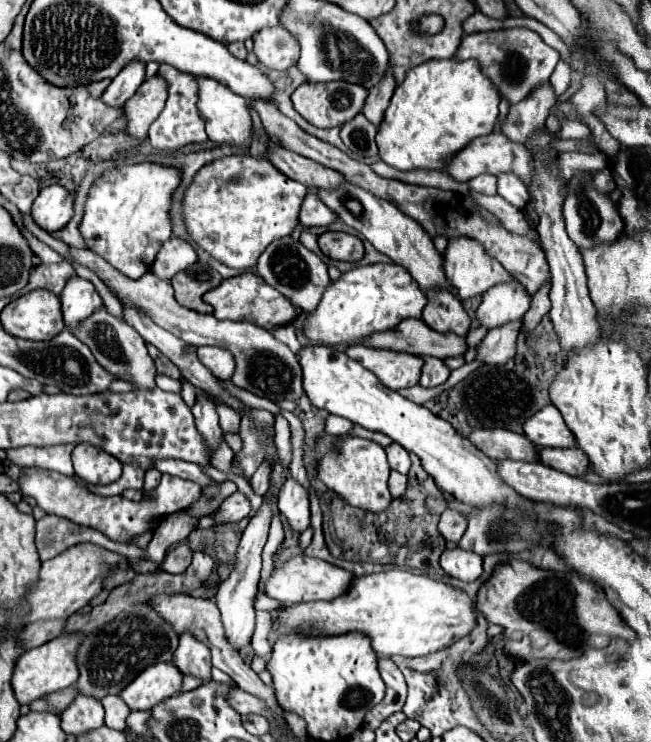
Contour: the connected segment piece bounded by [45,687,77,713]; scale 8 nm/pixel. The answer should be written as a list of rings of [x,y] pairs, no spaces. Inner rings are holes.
[[[67,687],[67,689],[63,689],[63,691],[55,691],[55,693],[47,695],[45,701],[47,701],[47,705],[49,705],[51,709],[55,709],[55,713],[61,713],[61,711],[73,701],[75,695],[77,695],[77,687]]]

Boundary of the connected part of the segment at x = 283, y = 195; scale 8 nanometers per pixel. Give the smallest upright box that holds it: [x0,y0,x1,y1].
[181,155,307,269]

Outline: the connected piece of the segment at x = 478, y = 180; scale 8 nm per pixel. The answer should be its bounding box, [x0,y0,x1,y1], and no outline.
[469,175,497,195]

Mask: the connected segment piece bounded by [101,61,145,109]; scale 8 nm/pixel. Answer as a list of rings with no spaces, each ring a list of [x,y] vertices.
[[[133,61],[105,89],[105,93],[101,95],[103,103],[107,103],[109,107],[115,107],[115,109],[123,109],[123,105],[127,103],[127,99],[131,95],[135,95],[135,91],[143,83],[143,79],[145,79],[145,65],[139,61]]]

